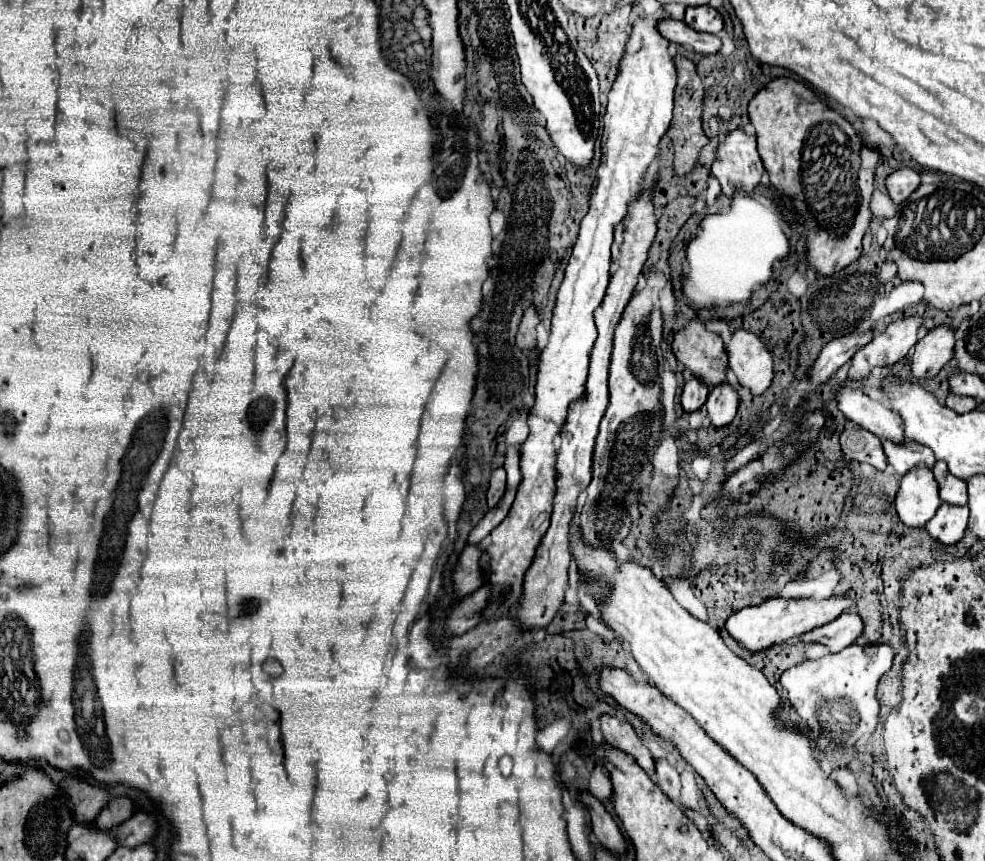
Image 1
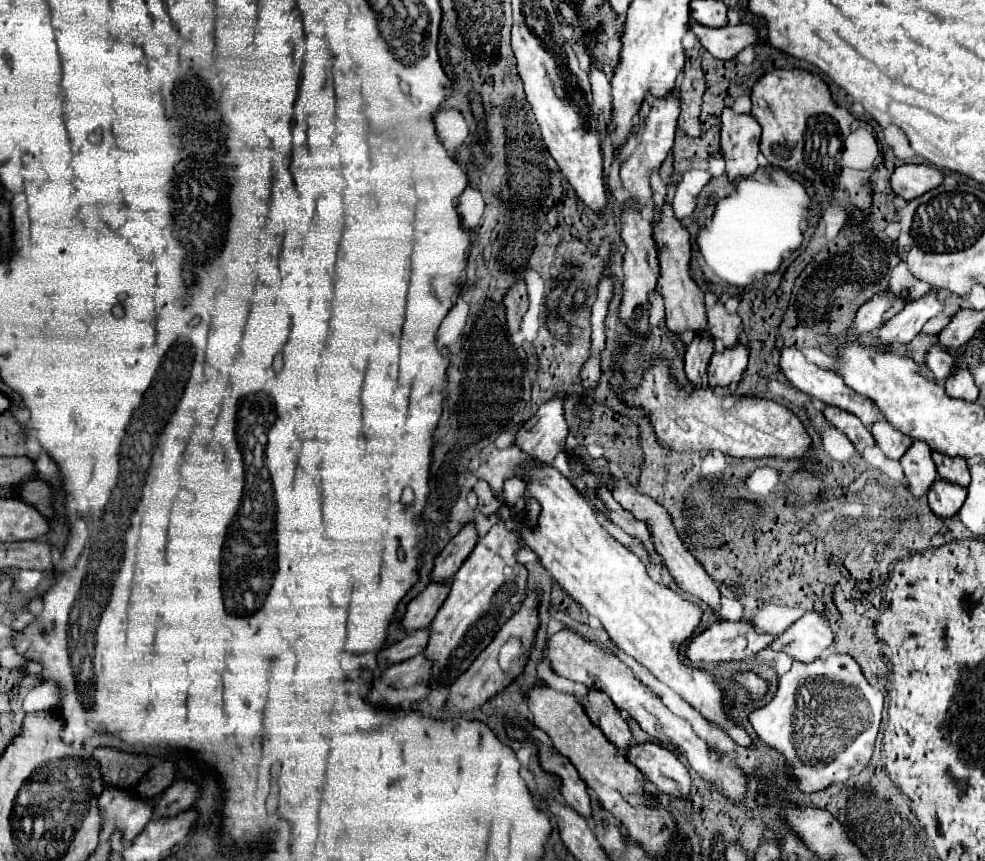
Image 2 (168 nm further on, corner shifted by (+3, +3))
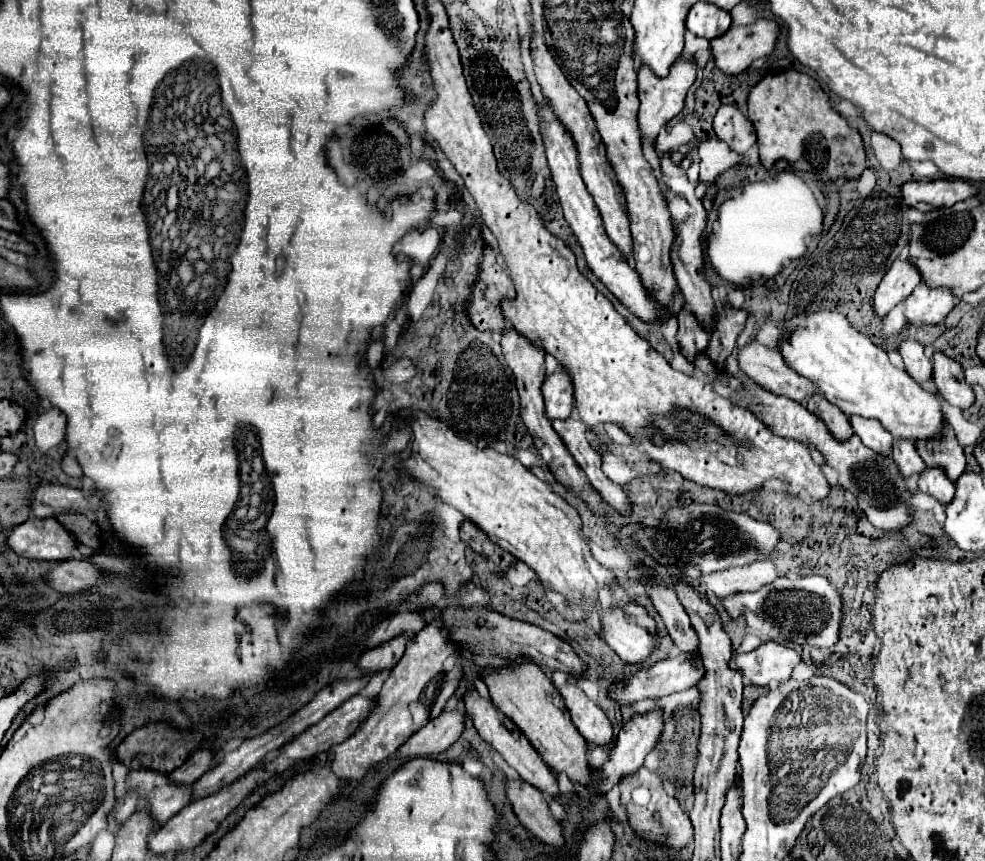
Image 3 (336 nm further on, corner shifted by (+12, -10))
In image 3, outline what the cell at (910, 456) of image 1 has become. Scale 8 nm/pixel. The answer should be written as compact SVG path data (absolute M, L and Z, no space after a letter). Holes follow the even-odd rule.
M852 415L850 425L866 447L878 451L880 455L890 455L894 437L882 427L882 423L878 423L878 419L862 419L858 415Z

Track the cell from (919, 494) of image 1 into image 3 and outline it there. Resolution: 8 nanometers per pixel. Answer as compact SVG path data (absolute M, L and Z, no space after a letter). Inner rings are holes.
M894 439L892 455L894 455L894 461L898 463L898 469L902 469L902 475L906 475L906 477L918 475L926 467L926 463L918 455L918 451L910 439Z

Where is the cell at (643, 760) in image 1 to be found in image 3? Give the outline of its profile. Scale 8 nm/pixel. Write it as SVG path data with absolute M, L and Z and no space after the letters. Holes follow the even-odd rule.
M566 683L558 689L558 693L564 699L572 723L588 743L608 745L612 741L612 725L606 713L594 701L590 701L580 687L576 687L574 683Z

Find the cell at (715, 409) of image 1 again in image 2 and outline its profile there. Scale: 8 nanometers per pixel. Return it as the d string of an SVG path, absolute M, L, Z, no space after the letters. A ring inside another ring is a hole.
M743 344L735 346L735 350L723 350L723 354L715 354L707 368L709 386L727 388L731 384L739 384L747 368L747 356L749 356L749 348L745 348Z

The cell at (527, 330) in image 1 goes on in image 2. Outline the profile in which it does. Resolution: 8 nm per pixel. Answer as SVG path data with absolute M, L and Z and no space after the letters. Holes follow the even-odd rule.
M523 280L515 282L513 288L505 296L505 308L507 308L507 328L509 332L519 332L521 328L521 318L527 312L529 300L527 300L527 286Z

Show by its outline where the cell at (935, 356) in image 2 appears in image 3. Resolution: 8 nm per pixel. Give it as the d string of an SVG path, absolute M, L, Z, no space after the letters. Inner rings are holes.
M902 341L898 353L912 379L926 381L932 377L932 361L924 355L924 347L918 341Z

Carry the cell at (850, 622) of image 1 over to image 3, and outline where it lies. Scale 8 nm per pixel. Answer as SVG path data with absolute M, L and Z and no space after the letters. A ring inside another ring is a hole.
M768 641L750 653L734 655L730 659L730 669L742 671L742 679L746 685L768 687L772 681L788 681L792 669L798 663L800 653L796 649Z

